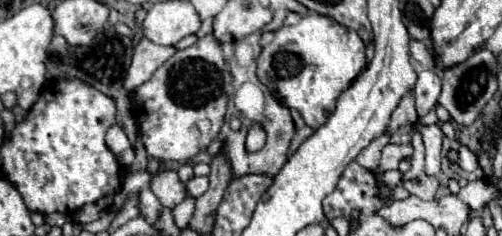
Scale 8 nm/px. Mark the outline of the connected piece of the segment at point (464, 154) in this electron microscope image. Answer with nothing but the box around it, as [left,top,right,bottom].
[460,147,478,171]

